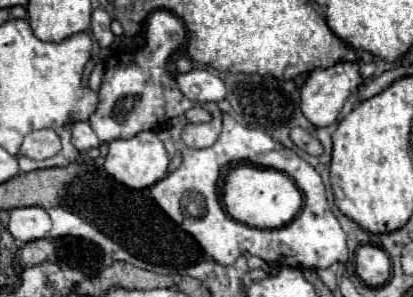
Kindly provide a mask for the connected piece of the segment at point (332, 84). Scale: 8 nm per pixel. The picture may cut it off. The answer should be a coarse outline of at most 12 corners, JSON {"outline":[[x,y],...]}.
{"outline":[[357,63],[315,69],[301,111],[319,129],[337,121],[363,83]]}

